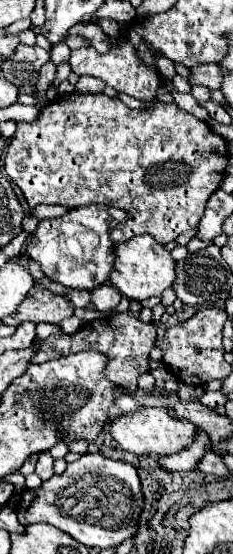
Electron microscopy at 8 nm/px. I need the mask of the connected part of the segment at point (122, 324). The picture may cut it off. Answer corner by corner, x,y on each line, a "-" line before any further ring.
132,301
132,309
128,313
118,313
114,317
84,323
74,335
48,337
48,339
40,341
40,345
42,345
40,353
34,355
32,361
44,363
44,361
50,361
54,357
60,357
60,355
96,349
96,351
110,355
110,363
108,363
108,371
106,371
108,377
114,383
118,383
120,387
134,393
134,391
138,391
138,377
142,377
144,373
150,371
150,351
156,347
156,343
154,343
156,341
156,327
152,323
142,323
138,319
140,309
142,309
142,305
138,301

